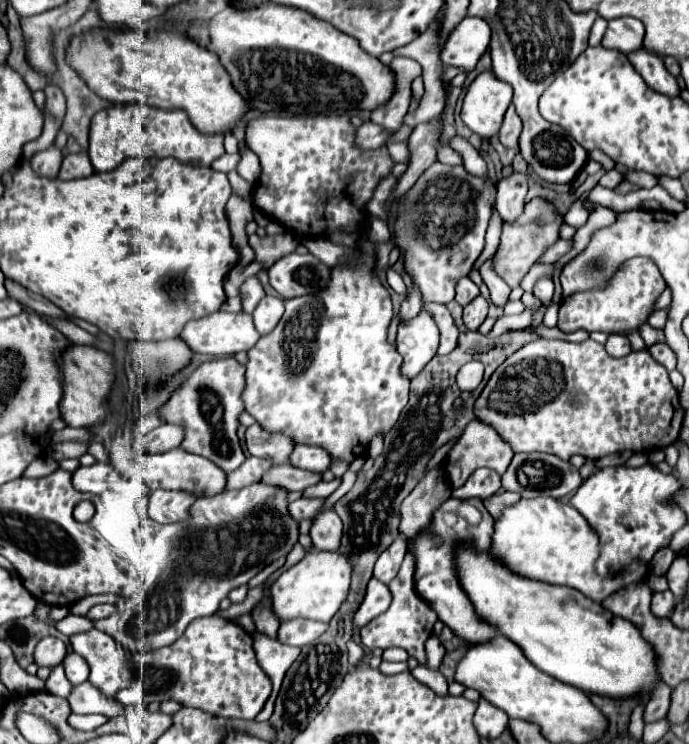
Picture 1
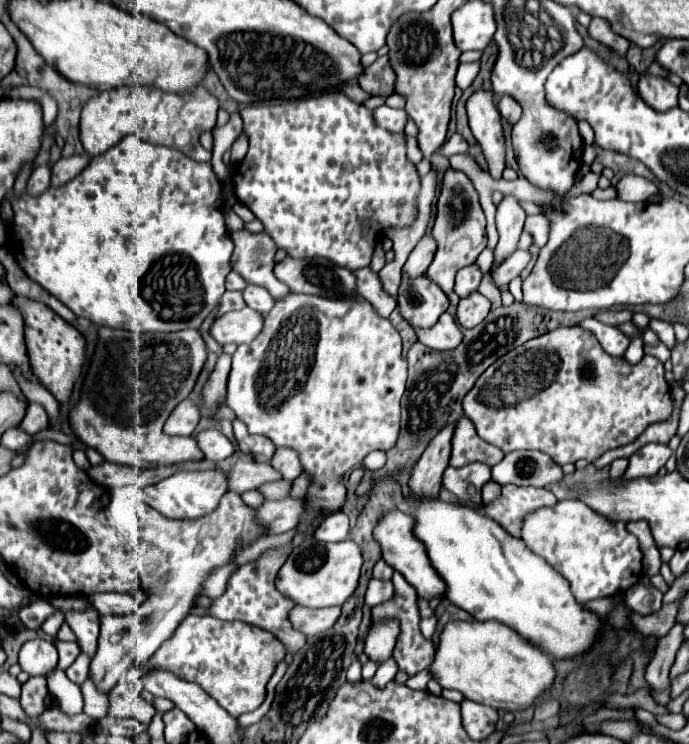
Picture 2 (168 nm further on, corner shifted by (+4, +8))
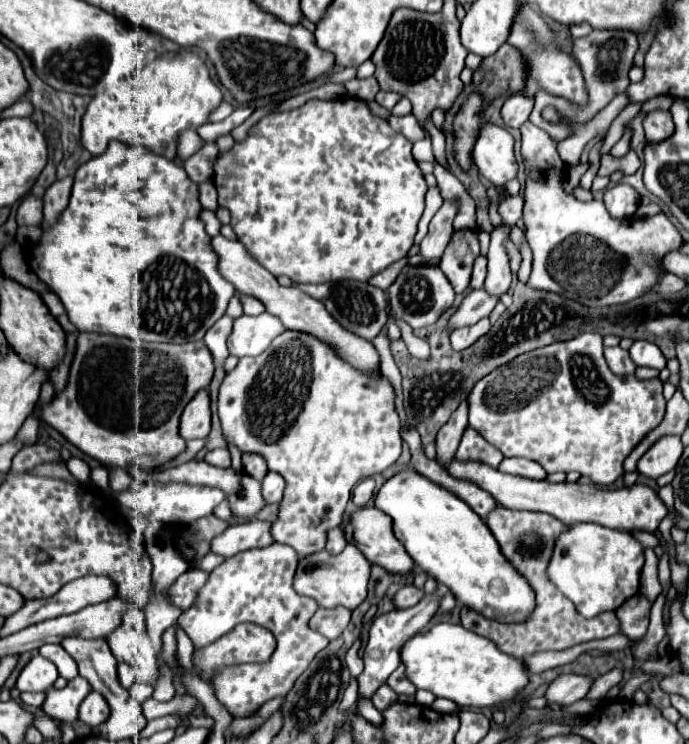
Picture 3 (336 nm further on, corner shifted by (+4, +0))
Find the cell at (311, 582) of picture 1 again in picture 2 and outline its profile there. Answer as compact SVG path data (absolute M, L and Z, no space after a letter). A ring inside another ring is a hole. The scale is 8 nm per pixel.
M307 539L293 549L285 565L279 569L275 585L281 591L281 595L293 599L295 605L303 607L343 605L357 587L361 565L363 565L361 549L351 539L339 543L321 543L317 539Z

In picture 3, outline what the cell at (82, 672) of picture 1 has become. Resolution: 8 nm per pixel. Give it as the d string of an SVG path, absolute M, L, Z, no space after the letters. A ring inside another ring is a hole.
M81 675L71 679L67 687L63 689L49 689L46 692L46 699L41 707L47 715L61 719L61 721L75 721L77 709L81 701L91 693L89 681L85 681Z

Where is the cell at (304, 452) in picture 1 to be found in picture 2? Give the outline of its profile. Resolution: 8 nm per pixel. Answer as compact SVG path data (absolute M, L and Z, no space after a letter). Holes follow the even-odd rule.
M277 449L277 453L271 459L271 465L281 471L283 479L293 481L301 475L301 459L291 449Z

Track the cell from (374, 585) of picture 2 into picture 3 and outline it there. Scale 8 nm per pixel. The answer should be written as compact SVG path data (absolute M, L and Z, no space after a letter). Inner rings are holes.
M405 585L405 587L395 595L395 605L397 605L399 609L407 609L407 607L417 605L417 601L421 601L421 597L423 597L423 589L413 587L413 585Z

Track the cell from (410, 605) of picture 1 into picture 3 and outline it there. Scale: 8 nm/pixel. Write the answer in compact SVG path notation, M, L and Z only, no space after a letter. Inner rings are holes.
M399 665L399 669L387 679L387 685L395 691L395 693L399 693L399 695L415 695L415 687L407 681L407 677L405 677L405 667L403 665Z

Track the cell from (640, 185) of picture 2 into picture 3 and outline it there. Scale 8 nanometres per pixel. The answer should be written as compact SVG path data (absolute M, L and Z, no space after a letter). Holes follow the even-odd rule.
M617 183L617 185L611 185L609 189L605 189L603 201L605 201L607 211L615 219L629 219L629 217L633 217L633 213L639 207L639 193L631 185Z

